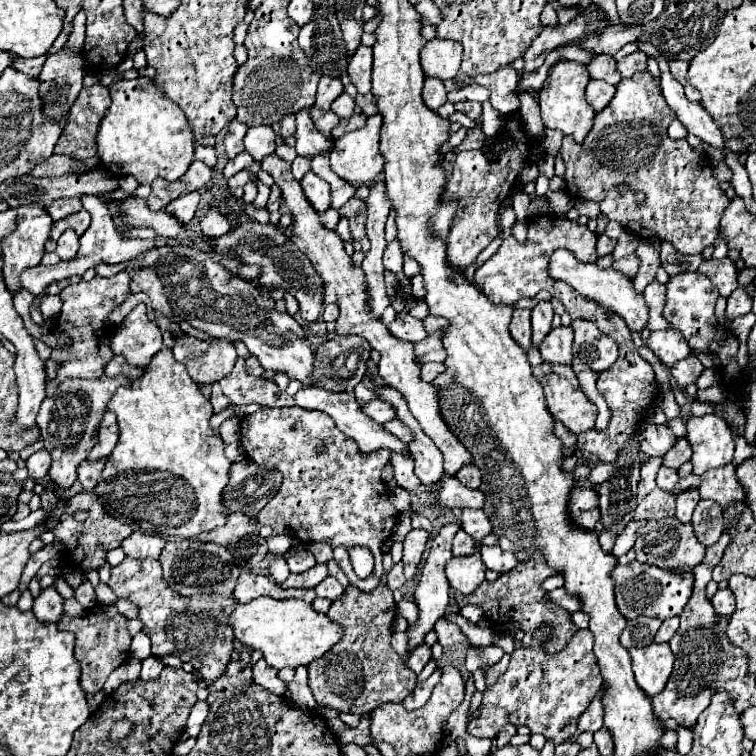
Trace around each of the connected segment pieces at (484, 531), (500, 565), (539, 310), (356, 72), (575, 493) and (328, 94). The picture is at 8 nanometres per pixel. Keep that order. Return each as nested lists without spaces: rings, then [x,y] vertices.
[[[464,509],[462,511],[462,529],[470,537],[474,537],[474,541],[478,541],[478,543],[484,535],[488,535],[492,531],[490,521],[482,509]]]
[[[498,545],[482,547],[480,555],[482,555],[482,561],[484,561],[486,569],[492,569],[496,573],[506,573],[506,571],[510,571],[518,563],[514,553],[510,555],[510,551],[502,551]]]
[[[538,301],[538,305],[532,309],[532,345],[534,347],[538,347],[538,343],[548,335],[552,317],[554,317],[554,311],[550,301]]]
[[[360,45],[358,51],[350,57],[348,65],[348,77],[352,85],[358,89],[358,93],[368,93],[370,87],[370,71],[372,71],[372,49],[366,45]]]
[[[574,487],[570,493],[570,515],[576,525],[584,529],[594,529],[598,515],[598,493],[594,489]]]
[[[324,75],[318,83],[318,93],[316,93],[316,103],[314,107],[322,109],[322,111],[330,111],[330,105],[332,101],[342,93],[342,81],[336,79],[336,77],[328,77]]]

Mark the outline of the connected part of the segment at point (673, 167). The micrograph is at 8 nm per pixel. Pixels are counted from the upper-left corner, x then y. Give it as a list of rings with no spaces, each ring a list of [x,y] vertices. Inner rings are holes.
[[[638,71],[628,79],[622,79],[616,85],[614,99],[594,117],[594,125],[586,135],[586,143],[578,147],[568,147],[568,137],[562,139],[560,155],[566,165],[566,189],[572,197],[590,199],[600,205],[600,211],[608,217],[618,221],[626,231],[636,233],[638,237],[658,237],[666,239],[674,245],[678,253],[696,255],[702,253],[704,247],[714,245],[718,237],[718,221],[730,199],[718,187],[718,179],[712,173],[712,165],[708,159],[694,151],[686,139],[670,139],[666,129],[676,119],[676,113],[668,107],[660,79],[652,77],[648,71]],[[618,183],[628,183],[632,189],[640,189],[646,195],[646,201],[638,205],[632,193],[620,195],[616,191]]]

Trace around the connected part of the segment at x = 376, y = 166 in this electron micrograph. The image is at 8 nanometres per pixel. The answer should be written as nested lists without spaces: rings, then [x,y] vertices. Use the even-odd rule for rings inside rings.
[[[368,117],[366,125],[358,131],[342,135],[330,155],[332,171],[350,185],[364,185],[376,179],[384,167],[384,159],[378,149],[382,117]]]

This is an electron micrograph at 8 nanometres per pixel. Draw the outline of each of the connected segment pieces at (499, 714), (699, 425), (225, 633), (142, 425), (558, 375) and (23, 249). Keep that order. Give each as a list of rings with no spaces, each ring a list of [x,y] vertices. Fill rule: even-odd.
[[[540,627],[534,631],[528,647],[516,649],[510,655],[506,673],[500,675],[494,685],[484,689],[480,713],[468,723],[470,735],[492,739],[506,723],[528,725],[532,733],[542,733],[552,739],[554,745],[560,745],[576,735],[578,717],[586,711],[602,687],[602,677],[592,653],[594,637],[590,631],[578,629],[574,639],[570,639],[570,643],[554,655],[546,655],[546,651],[542,651],[546,637],[550,637],[550,627]]]
[[[706,413],[702,417],[692,415],[688,417],[686,427],[686,439],[694,449],[692,465],[696,475],[702,475],[708,469],[722,467],[732,461],[734,441],[732,431],[724,419],[714,413]]]
[[[126,557],[118,567],[112,567],[112,577],[108,581],[110,589],[116,593],[118,599],[126,599],[138,607],[138,619],[144,623],[144,633],[152,641],[152,655],[154,657],[164,657],[164,655],[176,655],[184,663],[192,663],[196,671],[206,679],[206,683],[212,683],[222,675],[230,661],[230,653],[234,649],[234,635],[232,627],[226,623],[224,613],[220,613],[222,607],[234,607],[236,601],[224,599],[220,595],[192,595],[192,597],[182,597],[176,591],[172,591],[166,581],[162,579],[162,567],[156,559],[130,559]]]
[[[170,347],[160,349],[152,357],[152,363],[144,367],[144,375],[134,379],[130,387],[120,387],[110,399],[106,411],[114,411],[118,419],[118,443],[108,455],[102,483],[94,487],[94,493],[104,499],[112,515],[130,523],[134,531],[182,539],[194,539],[202,531],[212,531],[224,525],[226,513],[222,511],[220,493],[228,483],[232,461],[226,459],[222,439],[208,425],[214,415],[208,399],[200,395],[196,383],[188,377],[186,367],[176,363]],[[176,479],[182,479],[182,485],[174,485]]]
[[[540,363],[532,367],[532,373],[544,387],[546,407],[554,419],[562,421],[564,427],[574,433],[582,433],[594,427],[596,407],[590,403],[590,399],[586,399],[586,395],[582,395],[570,365]]]
[[[22,205],[16,207],[18,211],[18,219],[16,219],[16,229],[6,235],[6,239],[2,239],[2,259],[4,259],[4,267],[2,267],[2,275],[6,281],[6,287],[16,293],[20,289],[20,281],[18,275],[22,269],[34,267],[40,263],[42,255],[44,255],[44,243],[48,241],[50,235],[50,227],[52,227],[52,219],[46,213],[44,207],[38,205]]]

